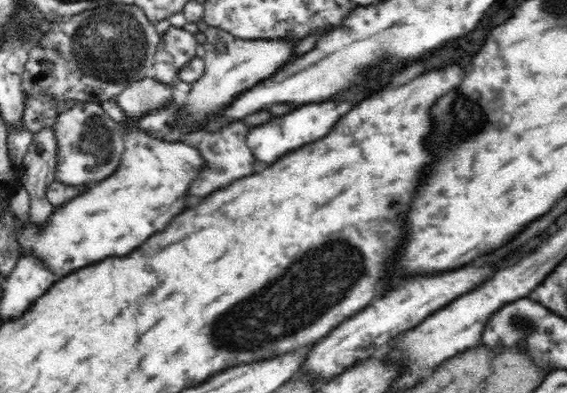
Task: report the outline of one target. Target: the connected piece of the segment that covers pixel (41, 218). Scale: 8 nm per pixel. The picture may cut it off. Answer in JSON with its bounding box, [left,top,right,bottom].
[23,126,57,228]

